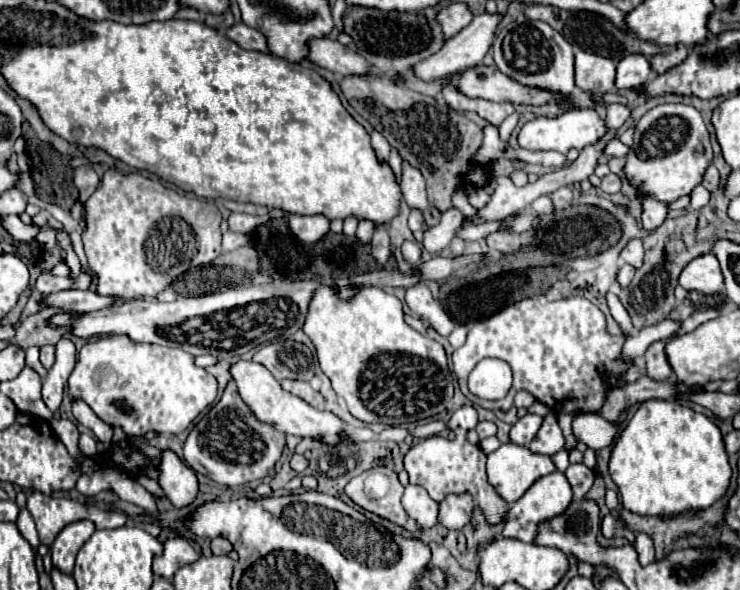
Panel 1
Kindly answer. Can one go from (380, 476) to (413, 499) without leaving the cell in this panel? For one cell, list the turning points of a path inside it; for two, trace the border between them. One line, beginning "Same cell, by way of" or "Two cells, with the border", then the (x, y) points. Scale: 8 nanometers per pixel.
Two cells, with the border (405, 487), (403, 498), (401, 499), (402, 506), (408, 513), (408, 516), (411, 516), (418, 523), (420, 530)

